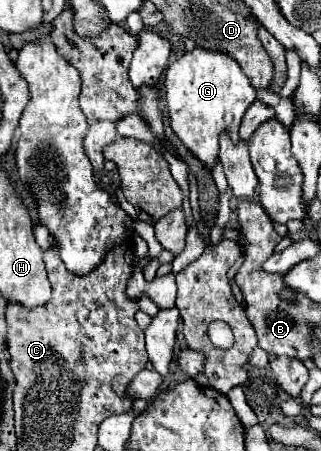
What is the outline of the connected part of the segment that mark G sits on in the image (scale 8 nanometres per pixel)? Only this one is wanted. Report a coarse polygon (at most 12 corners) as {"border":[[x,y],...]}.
{"border":[[200,47],[168,67],[174,135],[212,173],[220,133],[256,101],[232,57]]}

